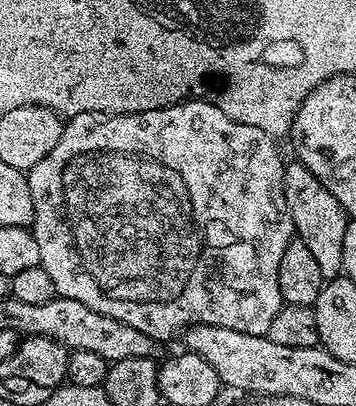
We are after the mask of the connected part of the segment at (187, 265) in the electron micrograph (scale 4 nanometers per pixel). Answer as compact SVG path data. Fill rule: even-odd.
M186 99L183 103L173 103L169 107L160 107L150 111L136 111L130 115L110 115L102 117L92 113L82 113L72 116L63 126L58 144L33 168L29 169L29 184L31 185L31 201L33 202L33 222L31 230L39 245L39 257L41 266L47 269L51 281L55 281L55 289L62 299L74 299L83 301L87 309L95 309L95 313L103 313L107 317L115 317L115 321L123 321L123 325L131 325L131 329L139 329L139 333L147 333L147 337L158 341L166 341L173 335L173 331L180 332L192 323L206 323L207 325L223 325L226 329L239 329L239 333L251 333L252 335L268 335L271 329L271 321L275 313L283 306L283 300L279 293L279 261L283 261L283 249L295 238L291 213L287 209L287 197L283 193L283 173L285 172L286 160L281 159L277 152L274 136L263 133L263 129L255 129L255 125L243 125L243 121L235 121L223 113L214 103L205 99Z

